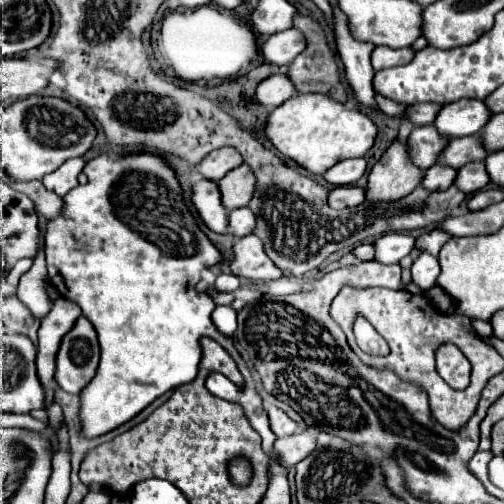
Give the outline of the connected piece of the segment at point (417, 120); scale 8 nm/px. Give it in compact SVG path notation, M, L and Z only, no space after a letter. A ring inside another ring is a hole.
M430 102L430 104L414 104L408 108L408 116L416 126L424 126L424 124L432 124L434 116L438 114L438 108L442 108L442 104Z

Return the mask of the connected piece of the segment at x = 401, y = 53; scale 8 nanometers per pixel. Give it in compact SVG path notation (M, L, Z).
M376 46L372 52L372 66L374 70L384 70L384 68L392 68L392 66L400 66L406 64L414 58L416 50L412 46L408 48L386 48L386 46Z

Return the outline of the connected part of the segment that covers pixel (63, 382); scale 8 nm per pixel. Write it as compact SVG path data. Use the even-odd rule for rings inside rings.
M80 316L64 336L56 358L56 382L68 394L80 394L96 374L100 346L94 326Z

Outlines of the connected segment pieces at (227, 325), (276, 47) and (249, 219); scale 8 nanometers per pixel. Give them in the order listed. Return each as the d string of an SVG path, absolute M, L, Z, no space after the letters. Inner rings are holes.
M217 306L211 318L220 332L233 336L237 329L237 312L234 309L230 306Z
M290 28L268 36L262 46L262 54L266 62L282 66L282 64L290 64L304 48L306 48L306 38L302 36L302 32Z
M236 208L230 212L230 232L234 236L248 236L256 228L256 216L250 212L250 208Z

